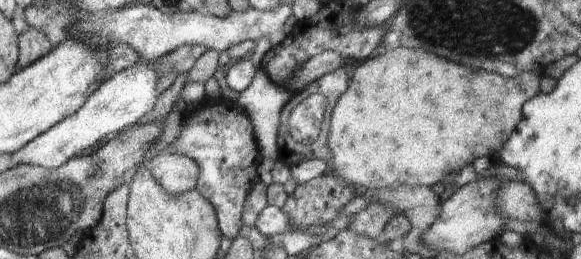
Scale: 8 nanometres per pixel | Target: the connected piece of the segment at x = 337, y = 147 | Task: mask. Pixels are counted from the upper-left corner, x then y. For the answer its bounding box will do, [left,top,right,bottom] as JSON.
[329,49,541,193]

